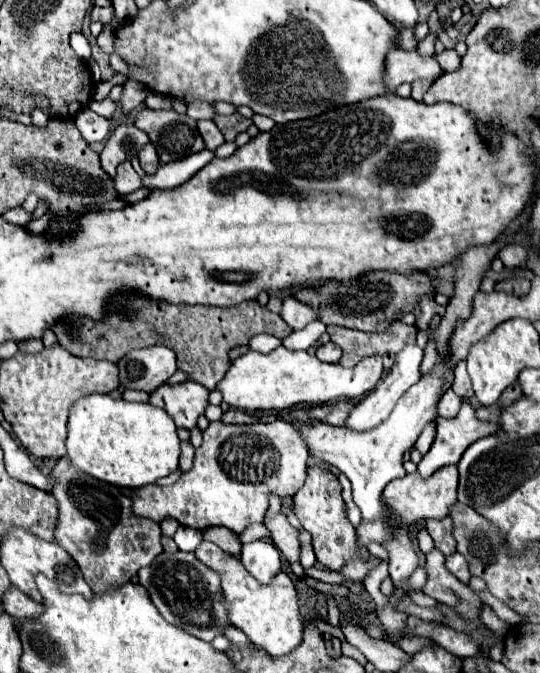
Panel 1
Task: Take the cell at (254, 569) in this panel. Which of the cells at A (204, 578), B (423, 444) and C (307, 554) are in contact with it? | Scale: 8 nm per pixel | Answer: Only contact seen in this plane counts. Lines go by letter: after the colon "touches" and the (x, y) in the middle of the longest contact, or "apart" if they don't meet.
A: apart
B: apart
C: apart

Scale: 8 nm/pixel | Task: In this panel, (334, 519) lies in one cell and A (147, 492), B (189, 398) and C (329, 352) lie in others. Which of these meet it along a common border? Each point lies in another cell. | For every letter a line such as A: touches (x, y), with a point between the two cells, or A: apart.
A: touches (303, 483)
B: apart
C: apart

